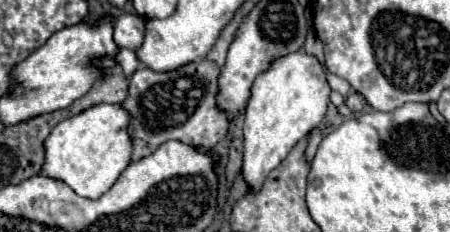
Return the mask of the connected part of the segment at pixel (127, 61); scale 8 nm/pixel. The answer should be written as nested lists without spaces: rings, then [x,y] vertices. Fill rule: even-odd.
[[[124,48],[124,50],[118,52],[118,56],[116,56],[114,60],[100,60],[100,64],[102,64],[102,66],[114,66],[114,64],[118,64],[120,70],[122,70],[126,76],[132,76],[132,72],[138,70],[140,60],[138,60],[138,56],[136,56],[134,50],[126,50],[126,48]]]

